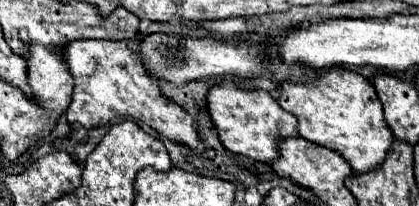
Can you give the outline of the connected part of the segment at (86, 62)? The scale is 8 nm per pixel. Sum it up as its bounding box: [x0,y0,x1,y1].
[63,39,205,153]

